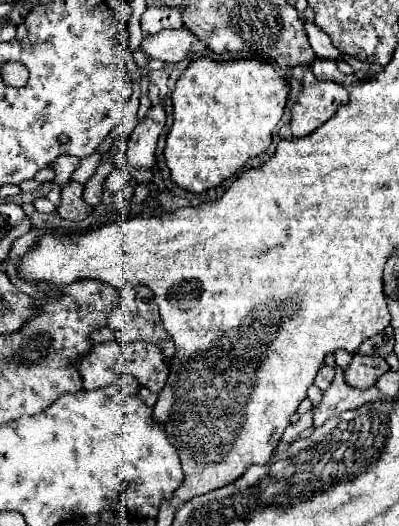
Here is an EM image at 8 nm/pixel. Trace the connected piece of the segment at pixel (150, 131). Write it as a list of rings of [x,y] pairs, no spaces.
[[[152,106],[148,114],[138,122],[134,132],[128,138],[128,166],[132,168],[148,168],[156,166],[154,150],[158,136],[164,128],[166,114],[162,106]]]

